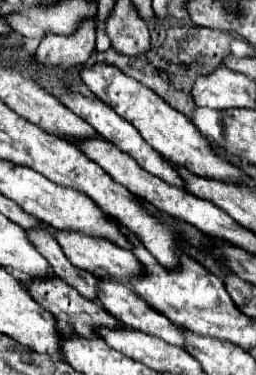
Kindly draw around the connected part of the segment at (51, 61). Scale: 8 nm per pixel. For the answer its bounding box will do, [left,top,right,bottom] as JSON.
[35,21,95,67]

